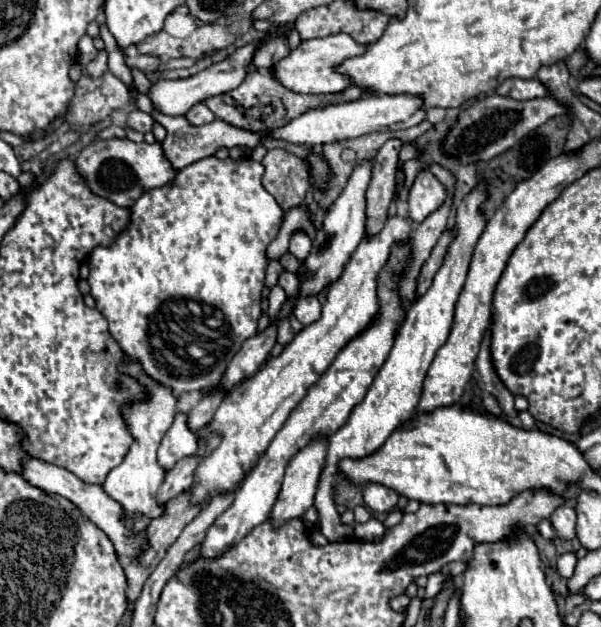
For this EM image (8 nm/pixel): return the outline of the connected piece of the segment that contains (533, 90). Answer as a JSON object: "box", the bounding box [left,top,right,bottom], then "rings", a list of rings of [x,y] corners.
{"box":[497,77,549,101],"rings":[[[511,77],[511,79],[505,79],[497,87],[497,93],[499,95],[507,95],[507,97],[515,97],[515,99],[523,101],[523,99],[547,97],[549,95],[549,89],[537,77],[533,77],[533,79],[517,79],[517,77]]]}

